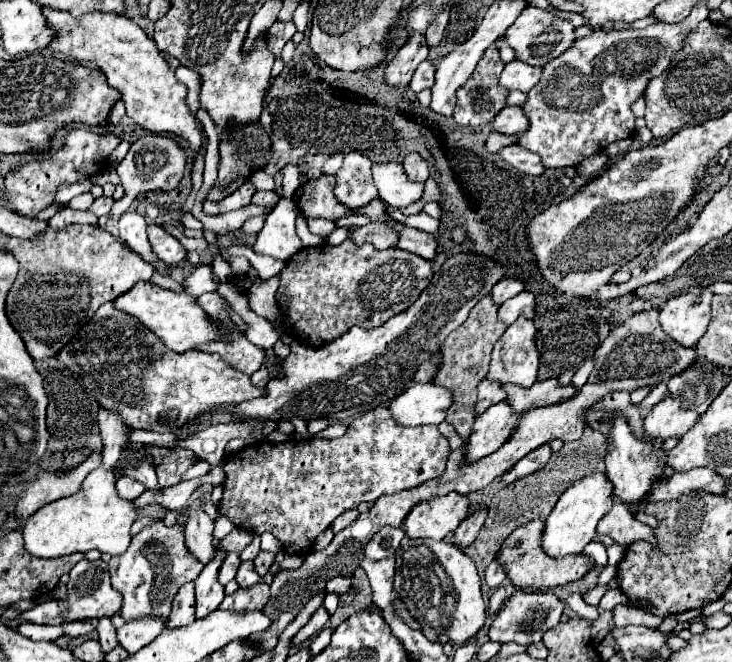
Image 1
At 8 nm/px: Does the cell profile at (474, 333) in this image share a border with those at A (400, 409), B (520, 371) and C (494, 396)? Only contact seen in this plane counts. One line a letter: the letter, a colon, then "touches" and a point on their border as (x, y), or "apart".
A: touches (452, 395)
B: touches (492, 350)
C: touches (477, 396)

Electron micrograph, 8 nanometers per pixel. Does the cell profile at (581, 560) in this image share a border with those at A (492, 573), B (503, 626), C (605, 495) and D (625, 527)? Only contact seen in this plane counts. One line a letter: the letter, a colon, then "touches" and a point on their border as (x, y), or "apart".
A: touches (502, 567)
B: touches (525, 588)
C: touches (551, 555)
D: apart

